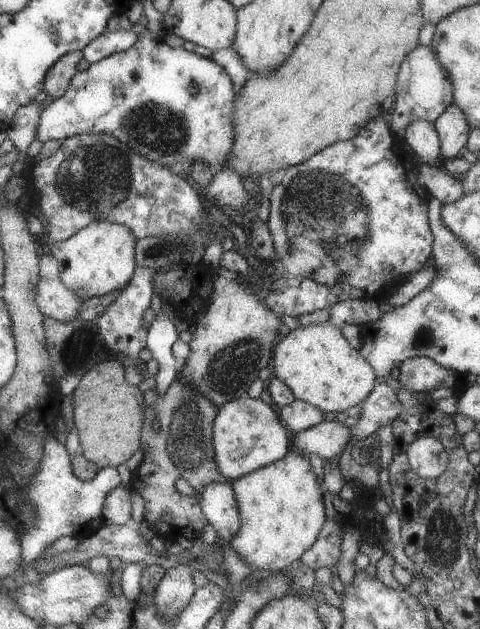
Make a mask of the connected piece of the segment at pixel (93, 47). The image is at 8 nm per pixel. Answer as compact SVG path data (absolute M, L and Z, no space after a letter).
M119 29L110 32L104 30L96 38L93 38L81 51L83 58L90 64L107 57L109 54L123 51L135 43L138 34L132 31Z

